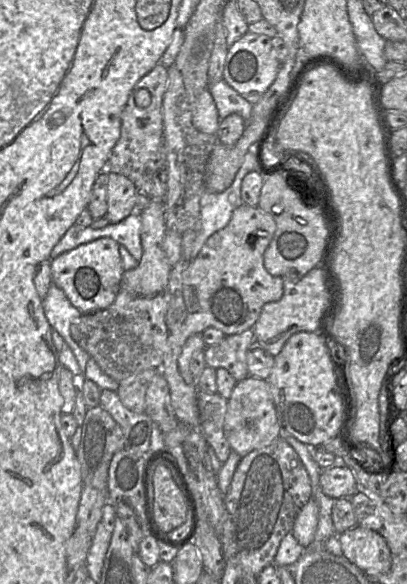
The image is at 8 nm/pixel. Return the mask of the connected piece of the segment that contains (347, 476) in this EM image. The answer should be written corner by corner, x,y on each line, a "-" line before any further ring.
335,464
322,469
319,483
322,491
334,500
350,498
357,492
354,474
344,464

